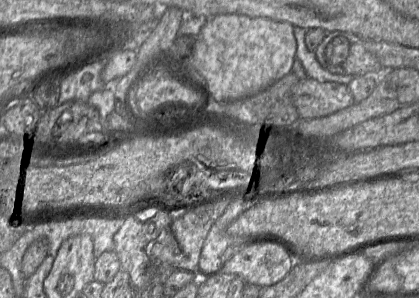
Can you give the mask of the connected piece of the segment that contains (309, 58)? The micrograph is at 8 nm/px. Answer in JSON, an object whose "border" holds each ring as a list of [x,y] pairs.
{"border":[[[294,26],[293,31],[297,43],[296,58],[302,64],[309,78],[319,82],[337,82],[347,85],[356,77],[353,75],[335,74],[323,68],[318,62],[315,52],[309,51],[306,47],[305,34],[307,29]]]}

